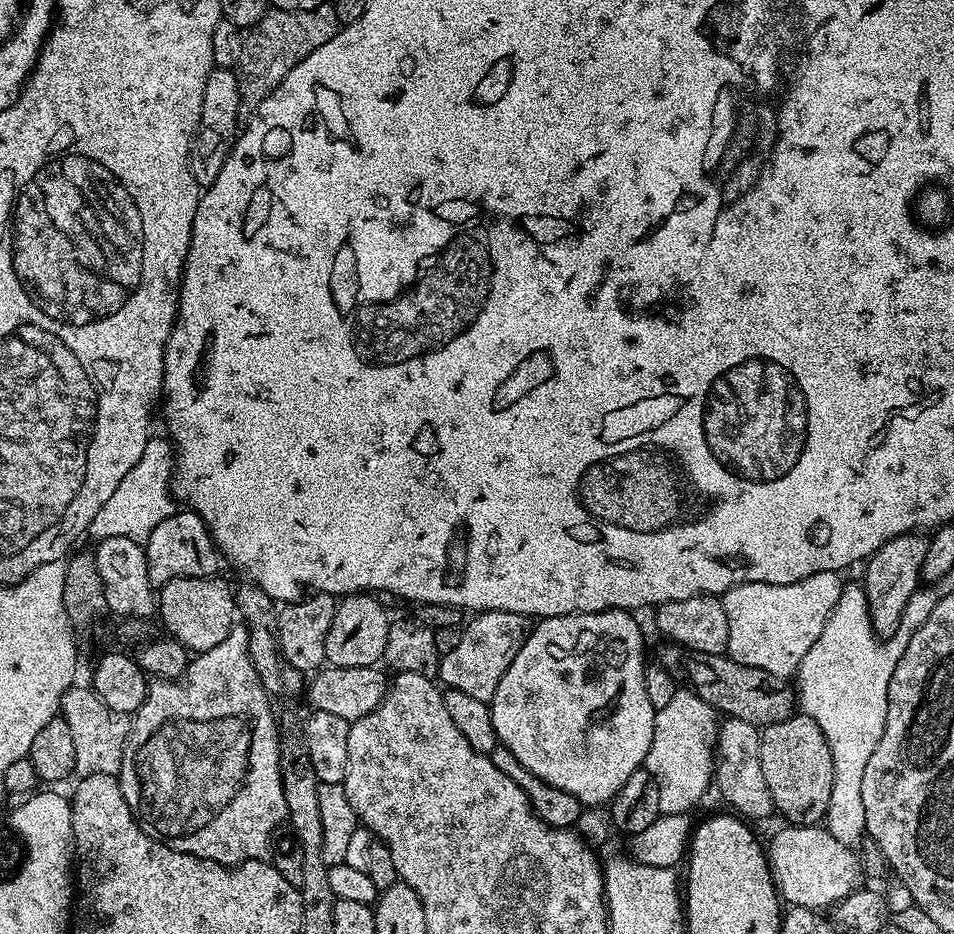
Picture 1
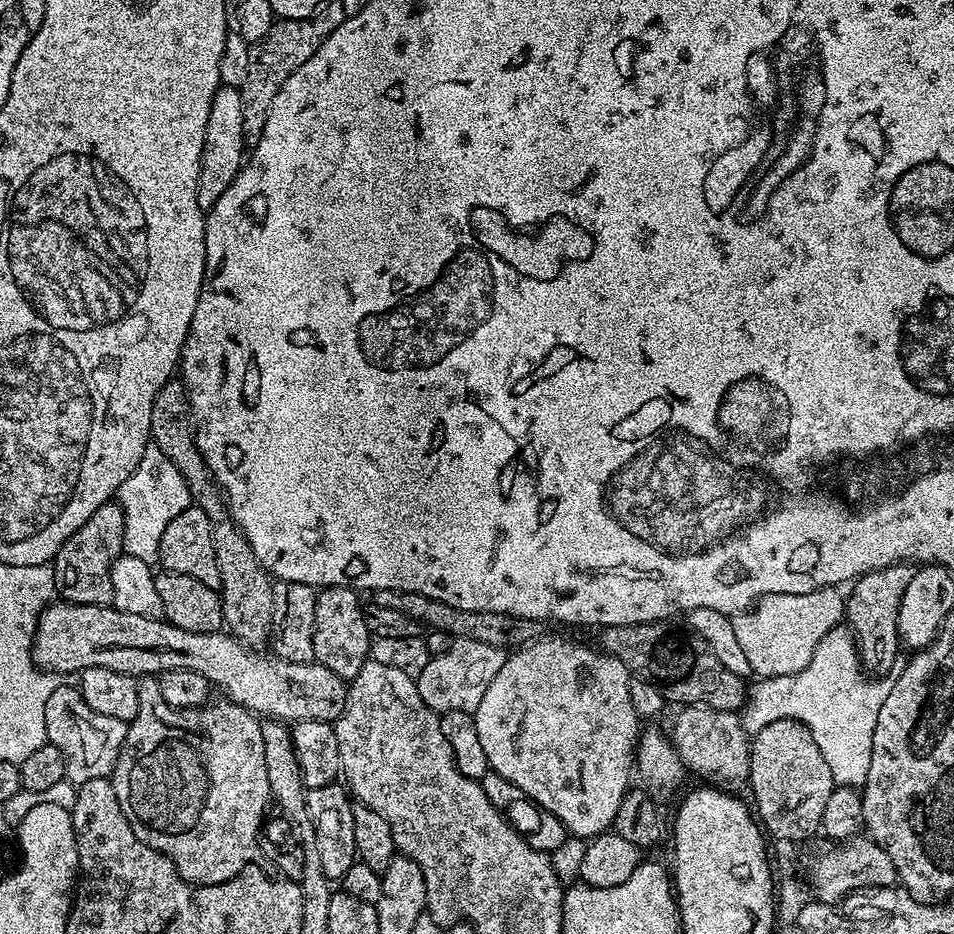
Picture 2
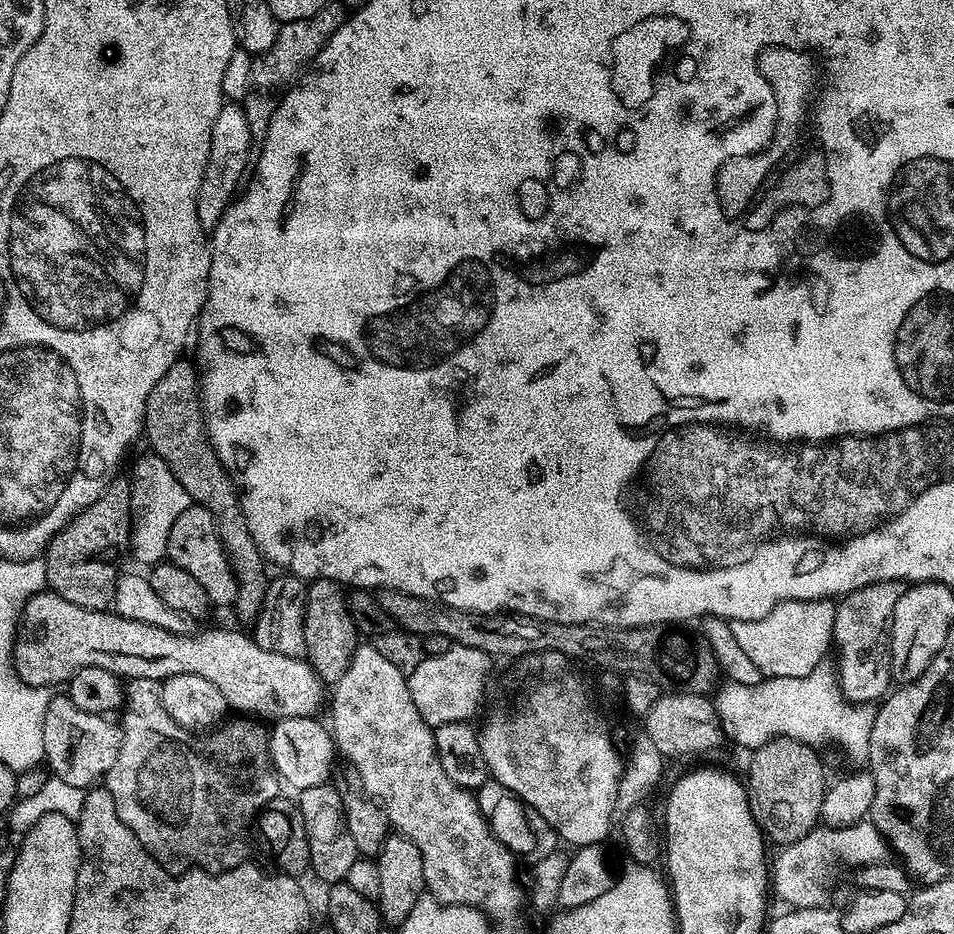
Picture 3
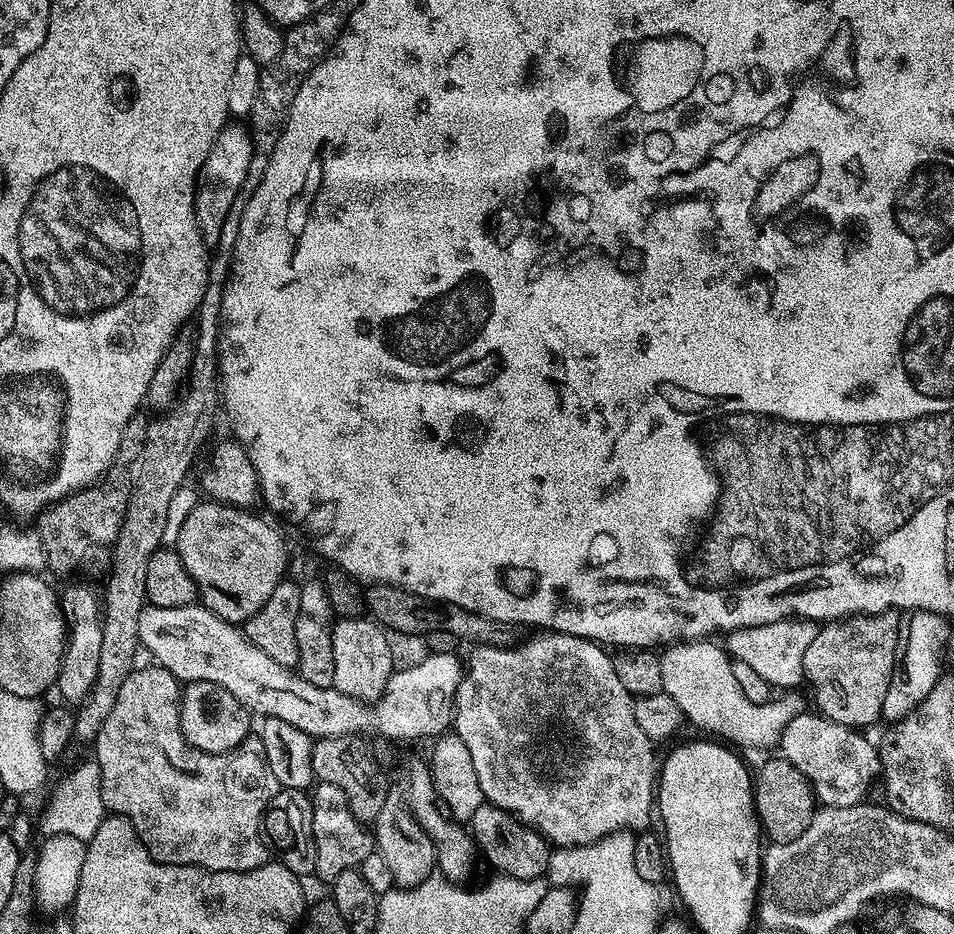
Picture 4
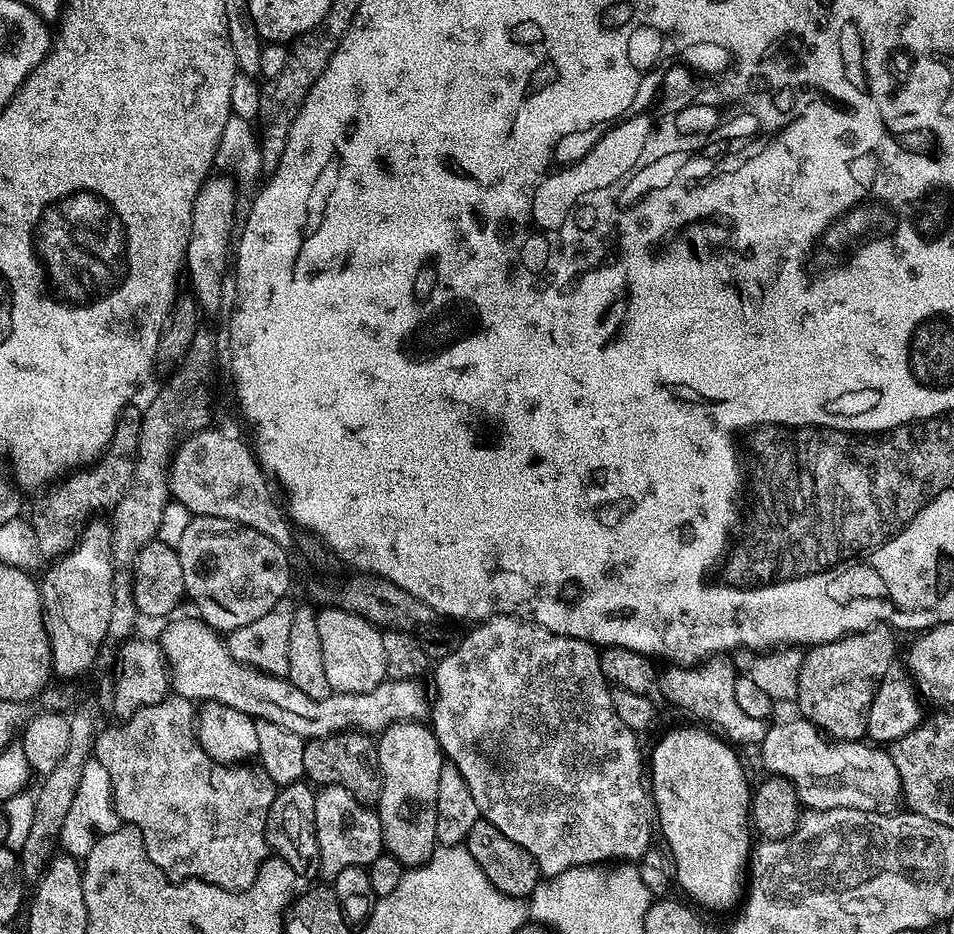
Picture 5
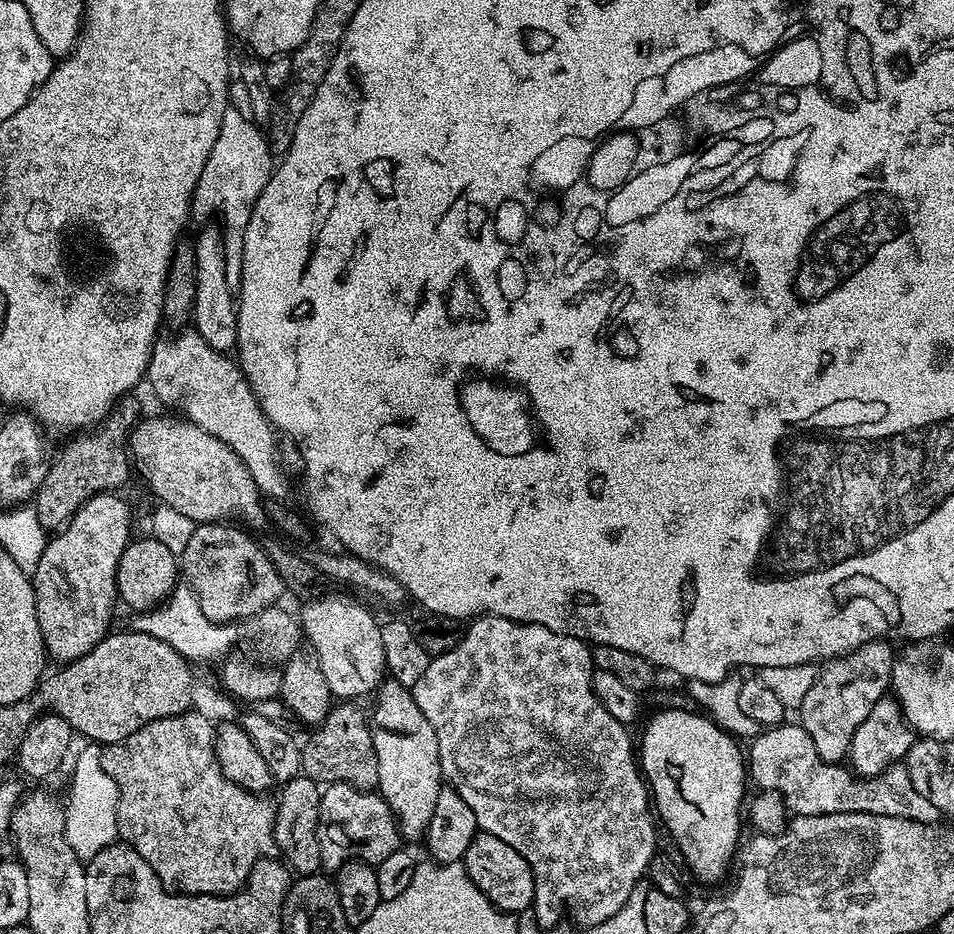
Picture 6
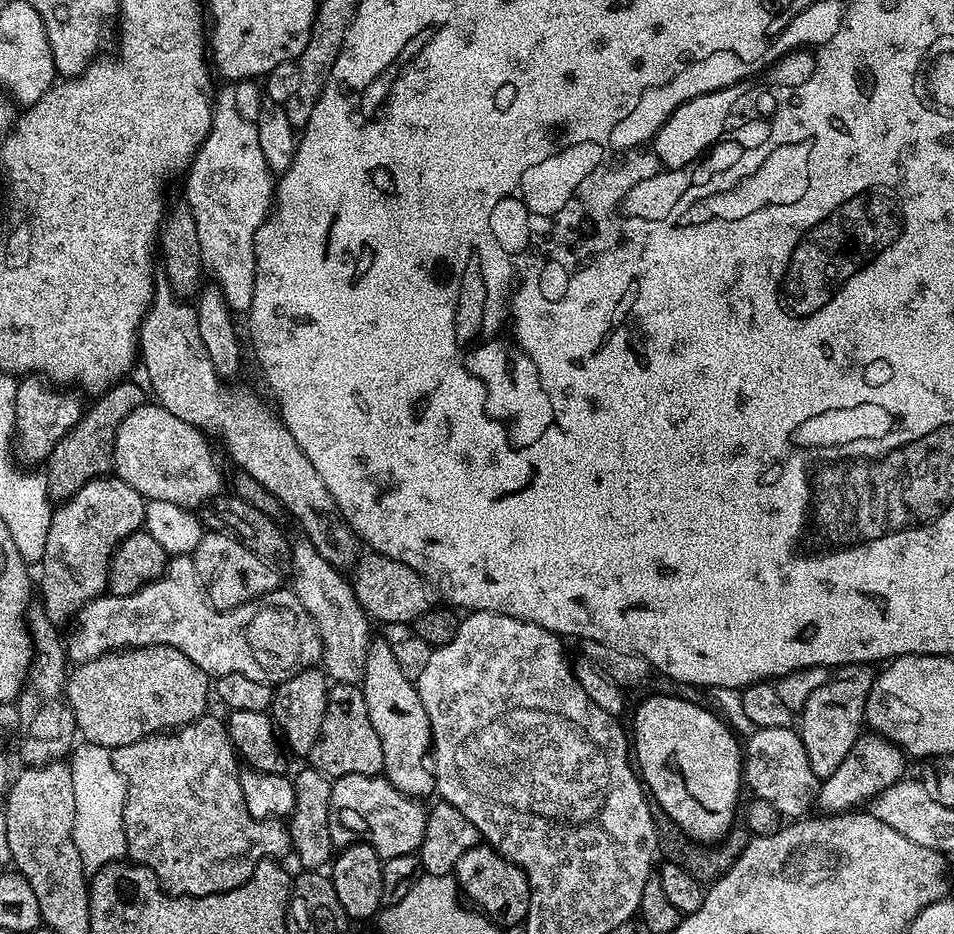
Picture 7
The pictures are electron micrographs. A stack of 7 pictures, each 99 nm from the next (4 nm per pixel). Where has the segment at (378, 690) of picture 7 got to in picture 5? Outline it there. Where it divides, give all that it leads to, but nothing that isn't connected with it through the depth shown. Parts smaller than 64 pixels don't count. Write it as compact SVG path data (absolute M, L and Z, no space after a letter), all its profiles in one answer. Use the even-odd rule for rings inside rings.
M403 720L379 733L375 741L382 790L378 801L378 815L387 855L398 858L405 869L419 868L434 854L436 839L436 795L438 778L446 757L438 738L427 723Z

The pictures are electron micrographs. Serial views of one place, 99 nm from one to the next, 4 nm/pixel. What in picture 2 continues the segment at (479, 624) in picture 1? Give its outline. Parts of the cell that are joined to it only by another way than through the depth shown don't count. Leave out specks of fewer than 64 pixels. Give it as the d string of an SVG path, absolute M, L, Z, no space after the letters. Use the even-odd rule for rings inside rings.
M474 638L453 639L450 650L429 658L426 670L415 677L418 694L422 694L422 702L437 714L454 710L475 713L478 702L482 702L482 694L486 694L486 686L494 682L494 674L502 670L505 659L505 649L498 646L490 646Z

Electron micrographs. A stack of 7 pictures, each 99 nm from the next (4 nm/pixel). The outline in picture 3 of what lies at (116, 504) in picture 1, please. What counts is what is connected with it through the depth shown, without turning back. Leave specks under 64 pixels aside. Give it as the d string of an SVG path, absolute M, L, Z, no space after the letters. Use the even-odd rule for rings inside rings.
M146 452L146 455L137 460L133 472L130 472L130 479L135 514L130 537L132 555L151 568L167 557L170 528L174 526L175 519L190 508L192 503L182 484L174 478L173 472L153 452Z

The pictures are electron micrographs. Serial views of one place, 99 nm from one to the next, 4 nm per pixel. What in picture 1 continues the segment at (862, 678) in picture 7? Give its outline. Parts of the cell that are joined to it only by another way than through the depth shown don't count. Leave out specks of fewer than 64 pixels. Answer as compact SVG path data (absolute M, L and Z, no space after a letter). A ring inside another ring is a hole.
M907 532L890 538L890 542L883 544L863 565L865 568L862 587L864 597L868 599L872 629L875 630L877 637L887 638L895 634L910 598L916 593L917 588L921 587L920 571L922 562L926 559L927 545L927 535Z

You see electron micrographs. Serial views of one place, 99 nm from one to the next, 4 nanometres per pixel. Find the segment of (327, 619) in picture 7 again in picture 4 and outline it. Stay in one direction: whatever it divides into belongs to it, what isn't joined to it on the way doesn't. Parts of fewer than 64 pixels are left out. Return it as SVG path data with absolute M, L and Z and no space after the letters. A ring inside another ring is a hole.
M371 618L337 619L332 626L334 642L334 682L332 687L361 702L380 699L394 671L390 650L386 646L386 631Z

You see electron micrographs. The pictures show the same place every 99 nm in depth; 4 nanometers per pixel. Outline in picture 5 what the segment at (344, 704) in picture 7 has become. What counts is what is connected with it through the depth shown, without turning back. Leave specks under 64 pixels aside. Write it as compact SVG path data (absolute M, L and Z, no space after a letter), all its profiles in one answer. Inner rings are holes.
M349 730L335 732L333 736L318 736L309 739L304 746L302 766L305 777L316 776L315 783L317 785L342 786L346 790L350 790L350 794L354 794L354 798L358 798L360 804L372 806L380 799L380 791L382 790L380 763L371 735Z

